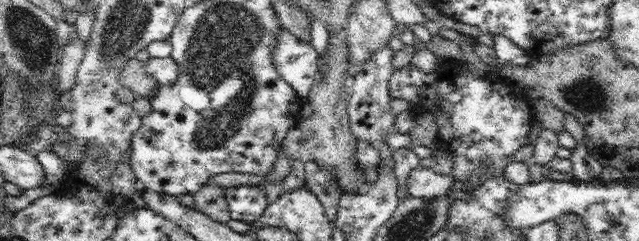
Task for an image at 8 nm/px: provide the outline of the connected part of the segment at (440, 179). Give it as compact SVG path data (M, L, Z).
M417 166L408 176L408 194L419 200L433 199L447 193L454 182L453 175L437 174L431 167Z

